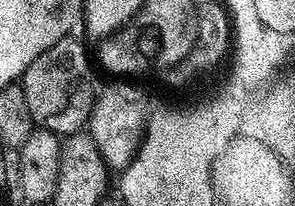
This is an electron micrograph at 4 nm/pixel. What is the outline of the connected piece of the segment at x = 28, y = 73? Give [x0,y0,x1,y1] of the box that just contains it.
[22,34,92,137]

